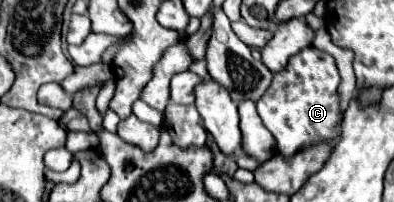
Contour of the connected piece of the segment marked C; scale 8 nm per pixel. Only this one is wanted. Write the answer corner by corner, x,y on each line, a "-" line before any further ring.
309,46
295,54
291,62
275,74
271,90
257,102
257,112
265,128
273,134
277,154
291,158
307,146
327,142
331,152
335,150
341,138
341,106
339,106
339,88
341,76
335,64
335,58
315,46

